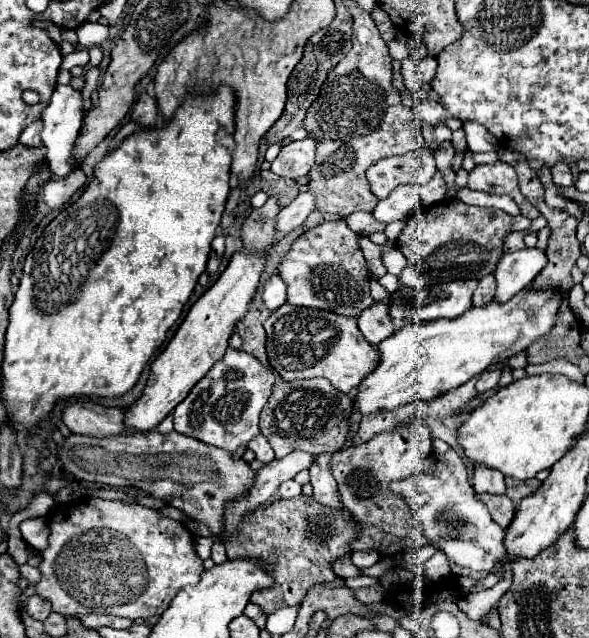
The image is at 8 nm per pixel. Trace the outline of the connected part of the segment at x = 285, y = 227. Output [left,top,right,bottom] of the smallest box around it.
[276,191,314,237]

